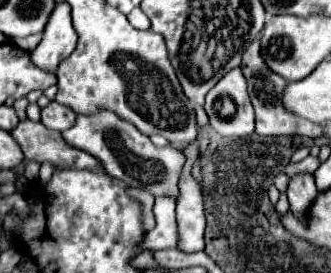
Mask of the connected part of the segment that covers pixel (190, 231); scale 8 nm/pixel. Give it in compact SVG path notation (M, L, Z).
M181 146L187 156L187 166L181 178L181 194L177 200L177 232L179 244L177 248L185 254L201 252L205 248L203 232L205 232L205 214L203 214L203 198L201 188L191 176L191 166L199 154L199 146Z

